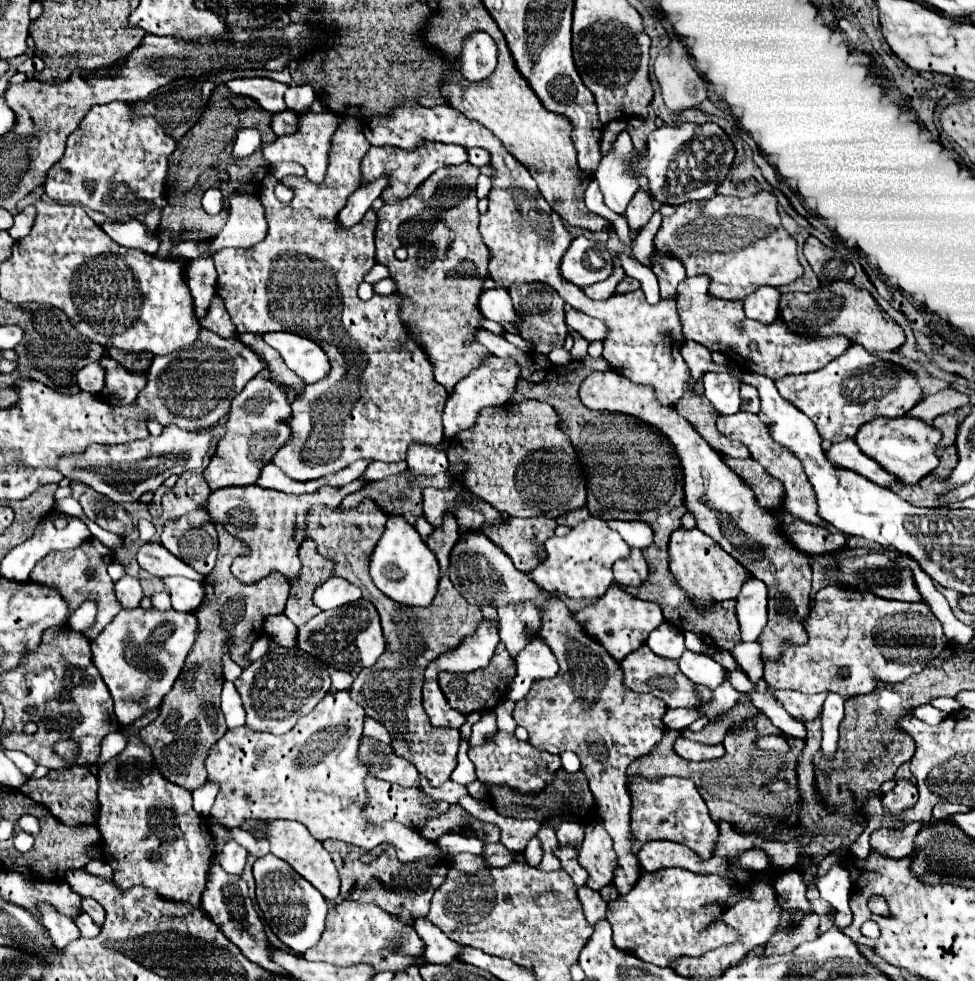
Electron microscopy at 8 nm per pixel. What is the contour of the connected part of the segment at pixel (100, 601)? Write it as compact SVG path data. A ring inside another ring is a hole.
M89 539L89 543L83 543L81 547L73 551L51 551L45 555L31 571L31 579L37 583L45 583L49 587L57 587L63 599L69 605L69 611L75 611L83 601L97 601L97 615L94 625L83 632L87 639L95 639L101 629L123 609L121 603L113 595L113 581L107 573L107 565L113 561L113 551L107 549L101 541Z

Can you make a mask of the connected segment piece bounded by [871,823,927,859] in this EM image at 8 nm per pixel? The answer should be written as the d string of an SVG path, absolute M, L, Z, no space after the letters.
M909 823L905 831L873 831L871 847L895 859L915 855L915 837L923 827L927 827L927 823Z

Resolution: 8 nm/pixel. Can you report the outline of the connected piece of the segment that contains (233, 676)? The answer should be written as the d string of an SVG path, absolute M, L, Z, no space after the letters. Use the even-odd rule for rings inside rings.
M224 654L222 657L223 661L223 677L227 681L234 682L242 673L242 668L240 668L236 663L234 663L229 654Z

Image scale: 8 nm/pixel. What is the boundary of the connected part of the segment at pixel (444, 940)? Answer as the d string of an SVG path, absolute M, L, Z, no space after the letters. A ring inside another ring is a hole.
M417 919L413 925L417 933L423 937L423 941L427 943L425 957L429 963L446 964L456 960L456 955L461 949L460 944L451 941L445 933L433 927L427 919Z

